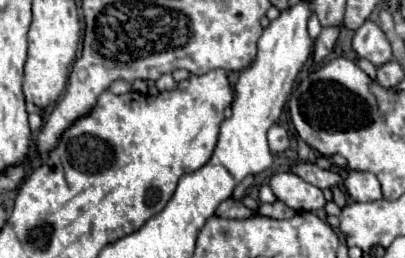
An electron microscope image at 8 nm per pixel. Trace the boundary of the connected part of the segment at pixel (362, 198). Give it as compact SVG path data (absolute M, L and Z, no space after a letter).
M350 172L344 180L344 188L354 202L370 202L382 198L382 188L372 172Z

